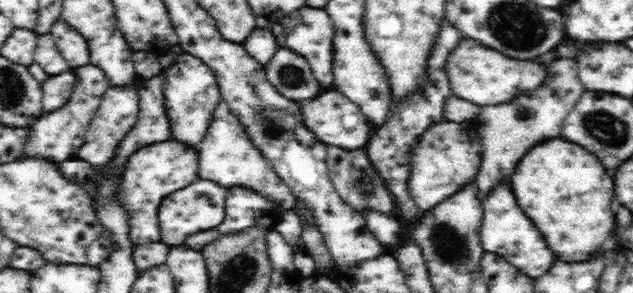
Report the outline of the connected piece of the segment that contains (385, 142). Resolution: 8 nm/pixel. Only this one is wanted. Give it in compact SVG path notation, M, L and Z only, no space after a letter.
M449 22L443 25L443 33L439 36L439 41L435 40L435 53L431 53L431 85L427 89L423 89L423 93L415 93L415 97L411 97L411 105L395 105L393 107L393 115L387 118L387 121L373 132L377 136L371 138L366 145L367 157L370 158L371 164L374 165L377 173L387 182L387 187L392 192L394 201L398 207L397 213L401 219L401 215L405 217L405 221L417 221L419 215L423 211L413 202L413 198L409 196L407 190L407 177L409 177L409 156L407 151L417 143L419 138L429 127L435 123L443 121L443 101L447 97L453 96L451 88L449 88L449 78L445 72L445 61L449 51L453 49L453 45L459 41L459 30L455 29Z

